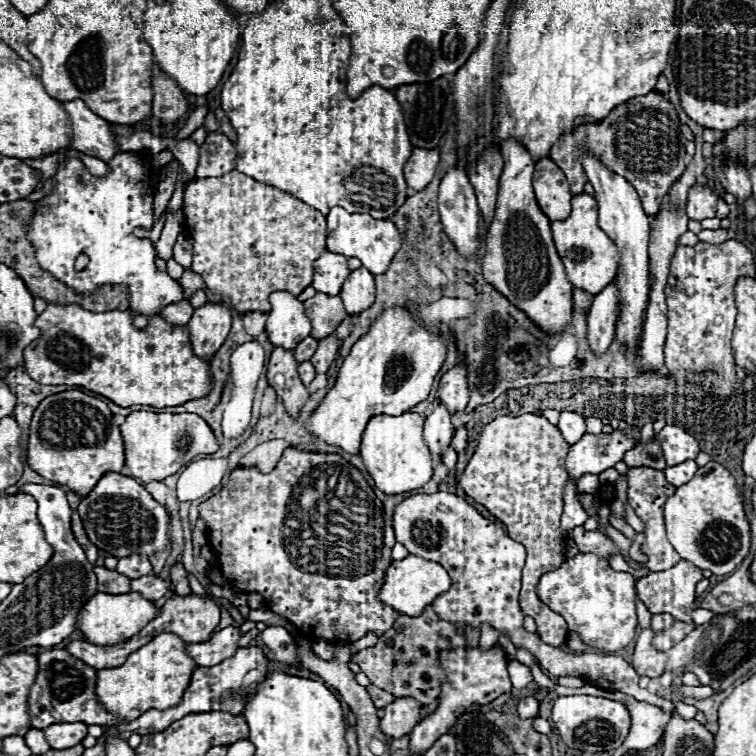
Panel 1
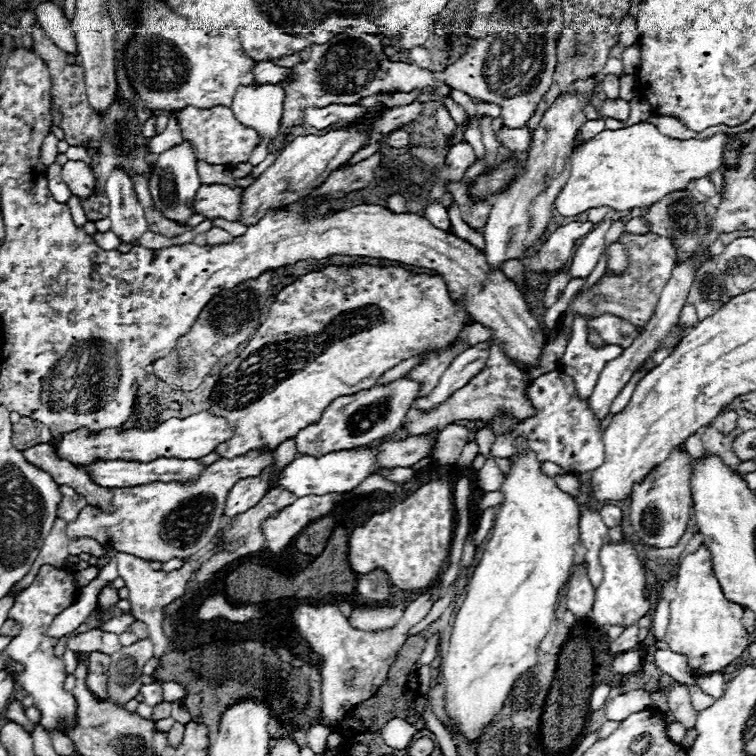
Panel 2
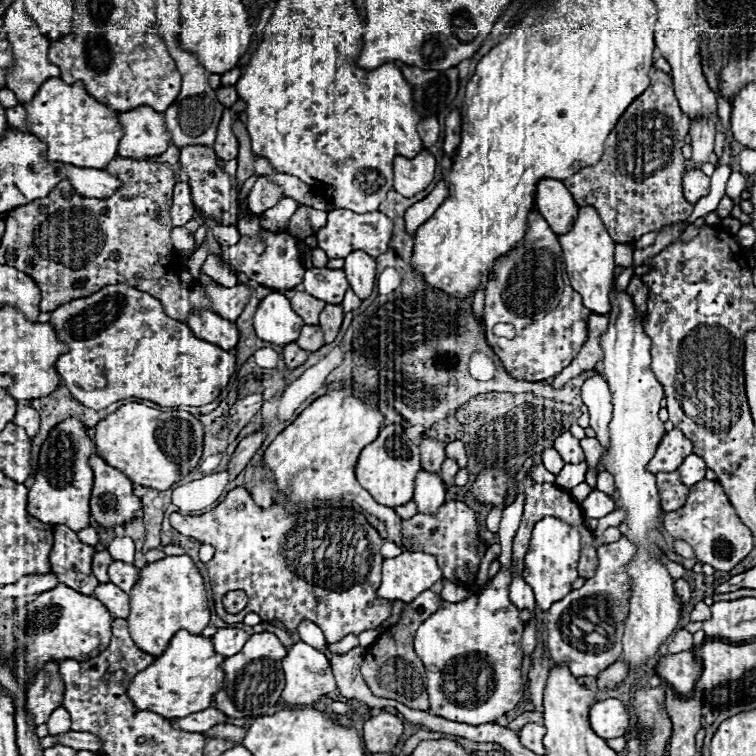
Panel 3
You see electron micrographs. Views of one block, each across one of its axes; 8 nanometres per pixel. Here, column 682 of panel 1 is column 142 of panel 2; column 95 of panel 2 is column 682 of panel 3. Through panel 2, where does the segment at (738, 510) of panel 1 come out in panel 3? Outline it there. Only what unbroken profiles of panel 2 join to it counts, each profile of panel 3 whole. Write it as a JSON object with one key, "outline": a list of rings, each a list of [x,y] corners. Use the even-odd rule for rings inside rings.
{"outline":[[[702,480],[690,488],[690,496],[680,510],[666,512],[662,520],[666,532],[674,538],[686,540],[696,554],[696,560],[702,564],[710,564],[716,570],[732,570],[740,564],[750,552],[754,544],[754,536],[740,522],[734,506],[730,504],[724,488],[718,482]]]}

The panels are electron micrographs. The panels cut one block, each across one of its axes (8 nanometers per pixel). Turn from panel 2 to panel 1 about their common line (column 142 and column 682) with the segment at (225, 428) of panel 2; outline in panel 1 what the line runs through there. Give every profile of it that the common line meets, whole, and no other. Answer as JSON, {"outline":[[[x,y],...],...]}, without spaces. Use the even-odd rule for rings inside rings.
{"outline":[[[664,426],[658,434],[658,442],[668,466],[686,462],[686,458],[696,458],[700,452],[698,442],[678,426]]]}

